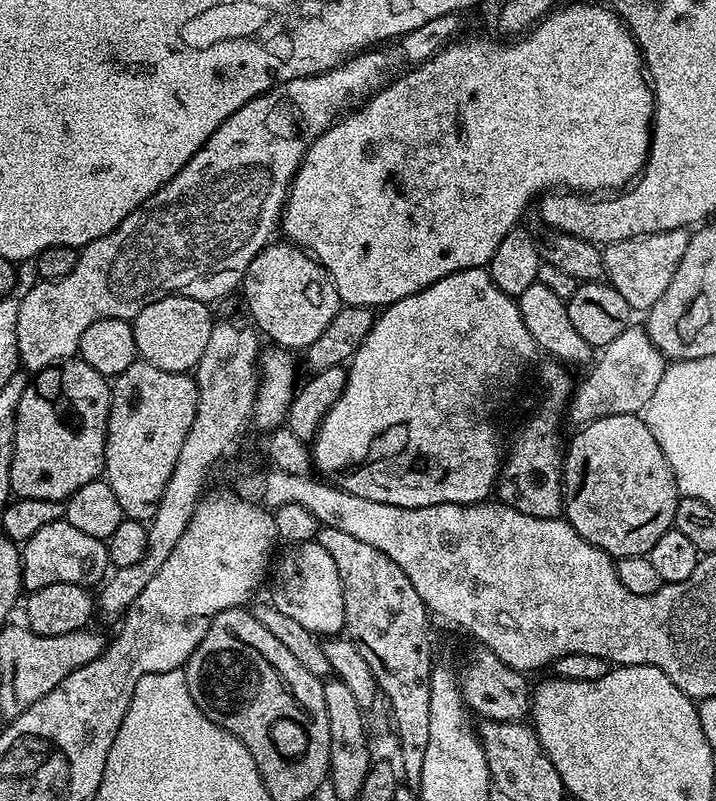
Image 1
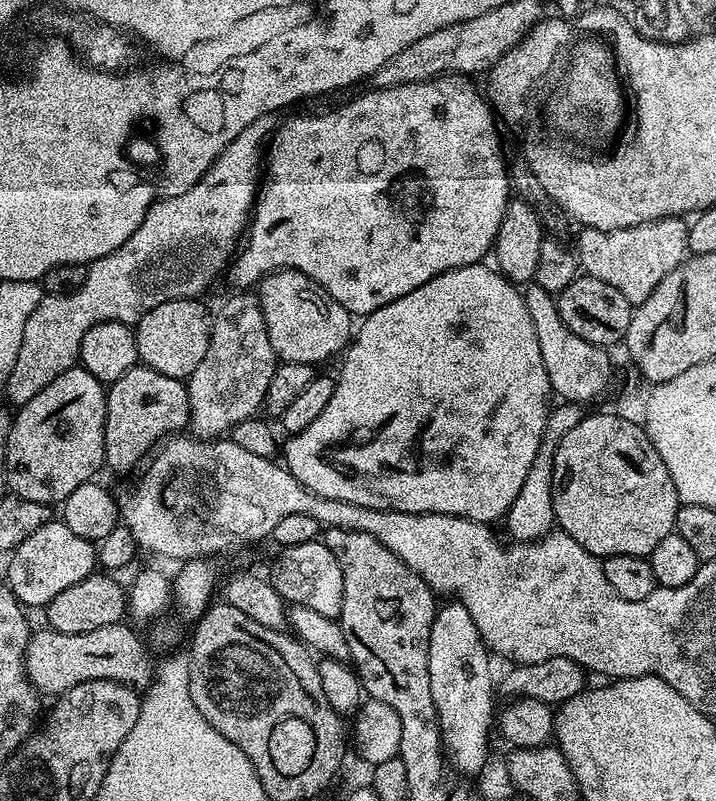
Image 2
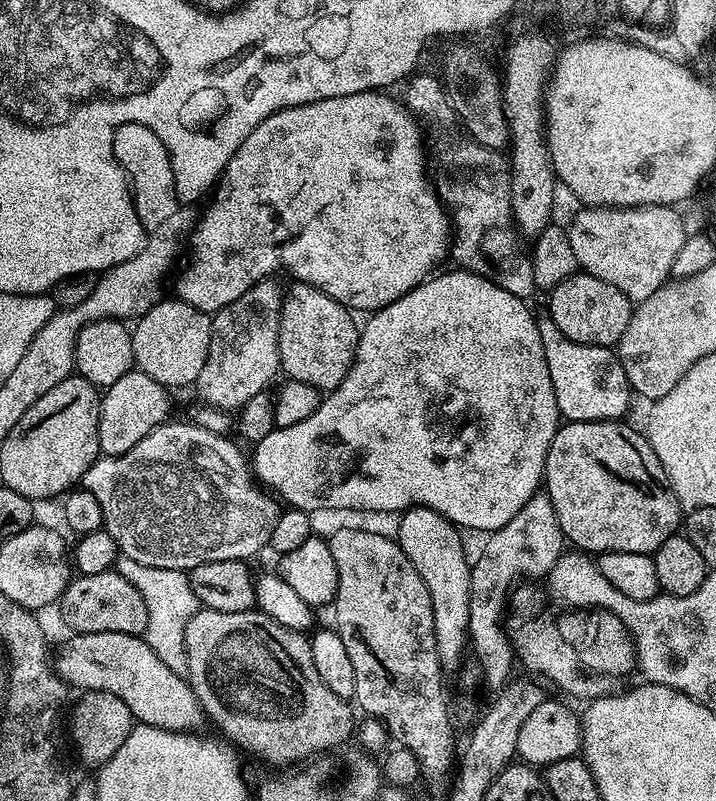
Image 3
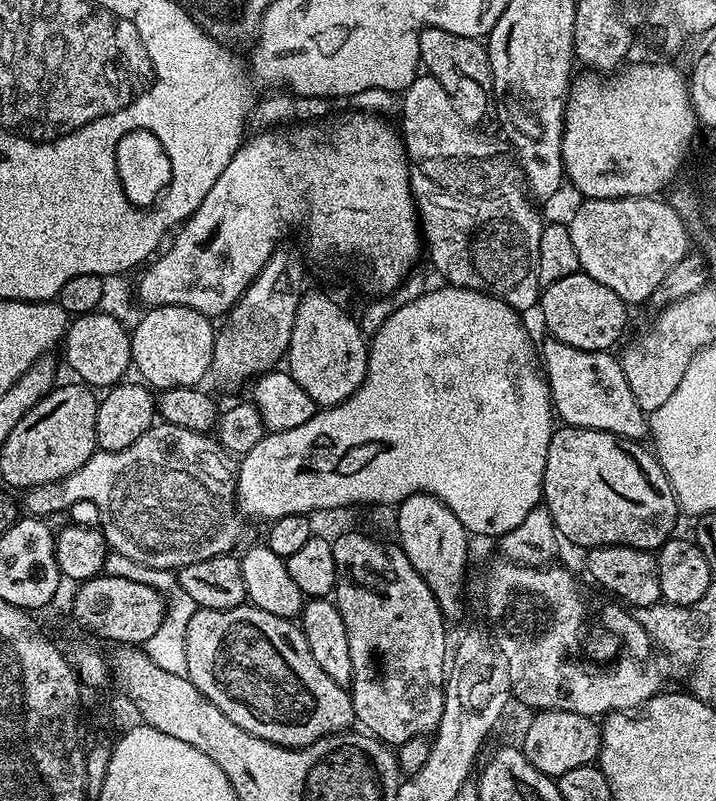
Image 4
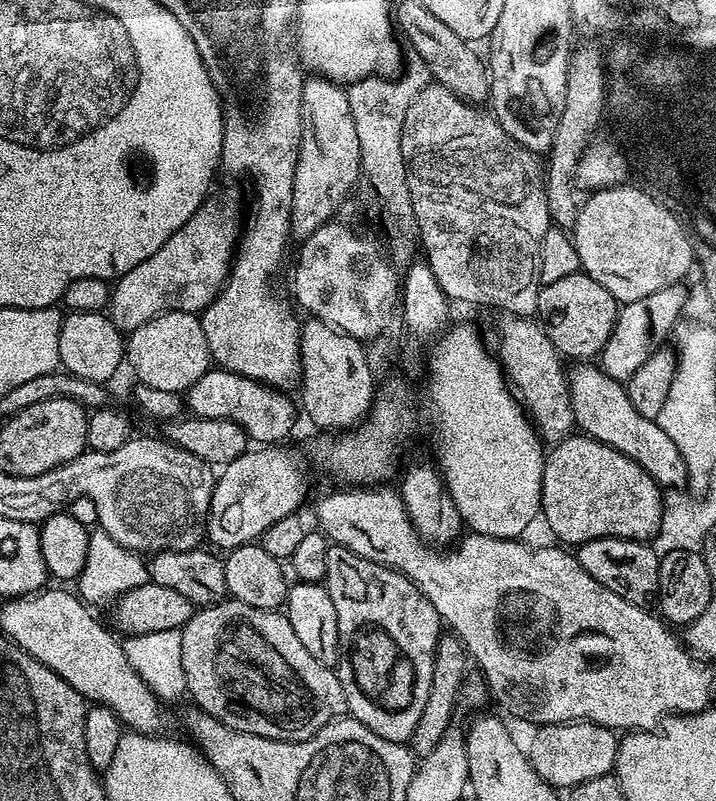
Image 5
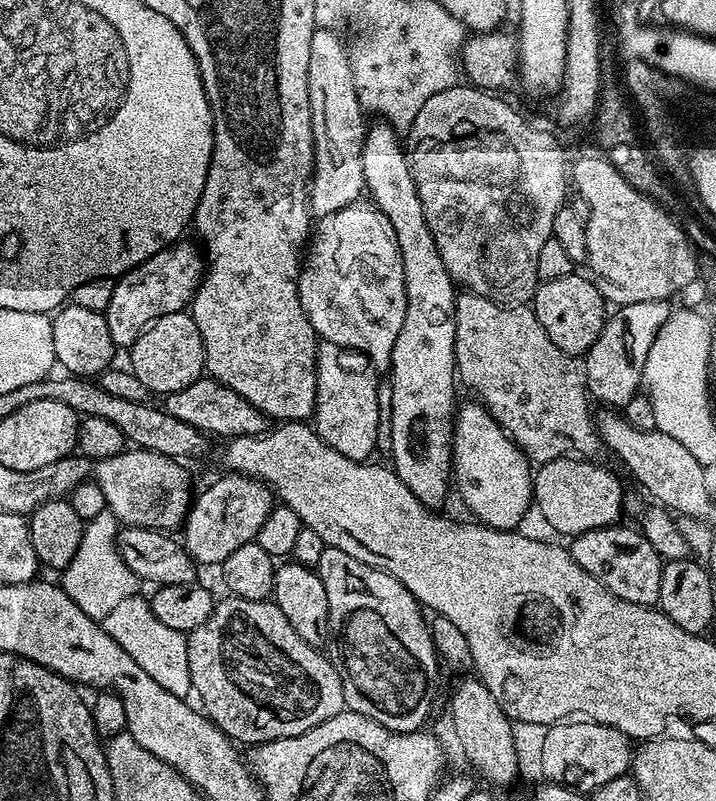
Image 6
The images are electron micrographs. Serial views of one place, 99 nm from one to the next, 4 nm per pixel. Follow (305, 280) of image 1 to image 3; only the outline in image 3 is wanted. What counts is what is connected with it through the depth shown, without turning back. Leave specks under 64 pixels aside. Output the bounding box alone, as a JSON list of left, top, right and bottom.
[278,283,360,394]

